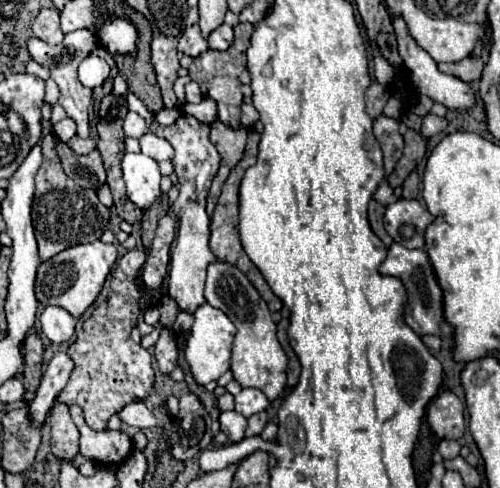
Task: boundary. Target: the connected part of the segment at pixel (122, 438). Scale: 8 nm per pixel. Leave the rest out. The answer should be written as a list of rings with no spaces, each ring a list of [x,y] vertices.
[[[70,407],[70,415],[80,431],[80,453],[100,465],[120,465],[132,451],[132,439],[122,431],[94,431],[84,423],[82,409]]]

